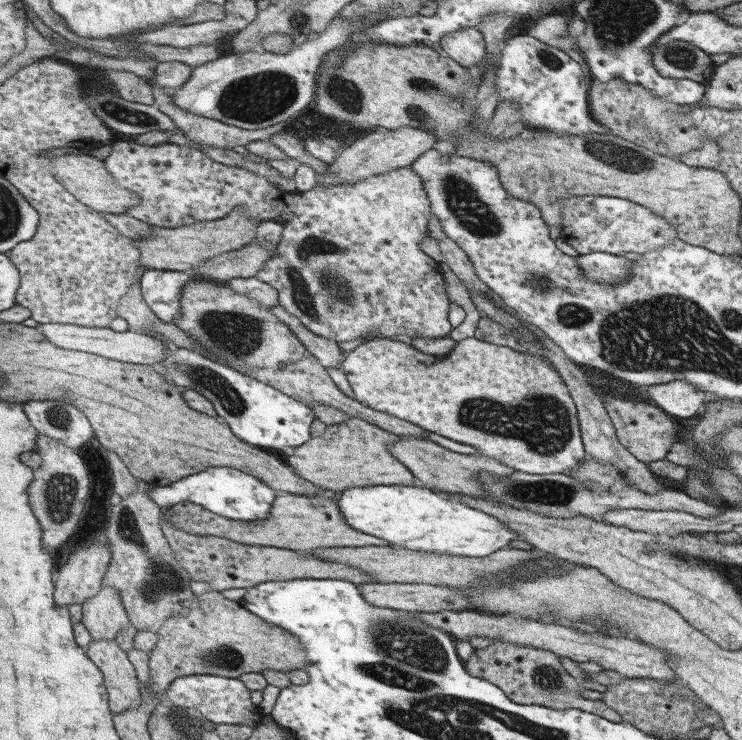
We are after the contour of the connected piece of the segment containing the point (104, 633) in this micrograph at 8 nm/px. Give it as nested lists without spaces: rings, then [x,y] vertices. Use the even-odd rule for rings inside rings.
[[[103,586],[103,590],[83,604],[83,626],[91,638],[113,640],[123,626],[131,626],[129,612],[123,604],[121,590],[115,586]]]

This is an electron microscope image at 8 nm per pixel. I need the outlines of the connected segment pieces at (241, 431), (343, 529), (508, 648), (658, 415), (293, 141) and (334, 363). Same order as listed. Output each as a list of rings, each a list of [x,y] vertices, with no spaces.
[[[169,344],[169,352],[171,356],[165,362],[167,366],[163,366],[163,370],[169,374],[169,380],[173,380],[177,386],[185,390],[197,390],[205,398],[209,398],[217,414],[243,442],[253,444],[259,450],[277,452],[291,452],[297,446],[309,442],[311,438],[309,430],[311,422],[315,420],[315,414],[293,396],[285,396],[283,392],[277,392],[277,388],[261,384],[261,380],[255,380],[239,372],[237,368],[213,362],[205,356],[183,350],[175,344]]]
[[[329,488],[321,490],[321,494],[315,494],[315,496],[277,494],[267,518],[255,524],[245,524],[245,522],[223,518],[191,502],[177,504],[173,508],[171,518],[179,528],[191,534],[201,534],[201,536],[215,534],[215,536],[225,536],[225,538],[251,544],[251,546],[273,546],[273,548],[283,548],[283,550],[299,550],[299,552],[313,552],[315,548],[335,548],[335,546],[391,546],[381,538],[373,538],[369,534],[355,532],[355,528],[349,528],[337,500],[333,500],[333,490]]]
[[[495,642],[483,650],[473,650],[463,664],[471,676],[483,678],[483,680],[491,682],[493,686],[499,686],[507,694],[507,698],[513,700],[515,704],[527,704],[527,706],[541,704],[541,706],[553,708],[553,710],[573,708],[573,710],[597,714],[615,724],[623,722],[621,716],[617,714],[617,710],[603,706],[601,700],[583,700],[581,696],[577,696],[577,690],[581,690],[581,684],[563,670],[559,656],[553,652],[523,646],[523,644]]]
[[[605,394],[601,398],[603,398],[603,406],[611,418],[611,424],[615,428],[615,436],[617,436],[617,442],[621,444],[621,448],[625,448],[641,464],[665,460],[665,454],[673,448],[677,438],[675,438],[675,424],[663,410],[659,410],[651,402],[637,402],[633,398],[625,398],[625,396],[617,396],[617,394]]]
[[[279,132],[279,134],[271,136],[271,140],[273,140],[273,144],[275,144],[281,152],[285,152],[285,156],[287,156],[289,160],[297,160],[299,166],[311,168],[311,170],[315,172],[315,178],[327,174],[329,164],[327,164],[327,162],[321,162],[321,160],[313,158],[309,152],[305,152],[305,150],[303,150],[303,140],[295,138],[295,136],[291,136],[291,134],[285,134],[285,132]]]
[[[281,306],[271,308],[273,316],[277,316],[277,320],[281,320],[281,324],[285,324],[285,328],[289,328],[289,332],[293,332],[293,336],[297,336],[301,340],[301,346],[323,366],[323,368],[339,368],[341,364],[345,364],[345,354],[339,350],[339,346],[333,340],[315,336],[313,332],[309,332],[301,320],[289,316],[287,310],[283,310]]]

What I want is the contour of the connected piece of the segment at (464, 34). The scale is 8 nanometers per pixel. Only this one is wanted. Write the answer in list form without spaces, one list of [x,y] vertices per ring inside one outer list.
[[[463,26],[459,30],[447,32],[441,40],[439,46],[459,62],[463,68],[473,68],[479,66],[485,58],[485,48],[483,48],[483,34],[471,26]]]

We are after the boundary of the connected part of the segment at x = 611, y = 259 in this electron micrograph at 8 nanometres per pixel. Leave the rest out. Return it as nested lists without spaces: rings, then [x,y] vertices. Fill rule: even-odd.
[[[607,252],[581,254],[581,256],[577,256],[577,262],[589,278],[595,278],[599,282],[619,280],[629,270],[629,264],[627,264],[629,260],[625,260],[621,256],[615,256],[615,254],[607,254]]]

